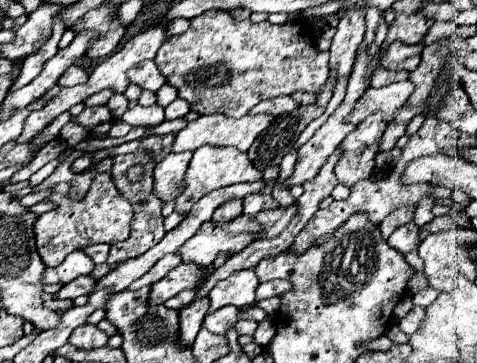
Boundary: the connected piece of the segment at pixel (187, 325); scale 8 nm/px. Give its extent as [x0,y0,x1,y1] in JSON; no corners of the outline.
[178,297,208,347]

